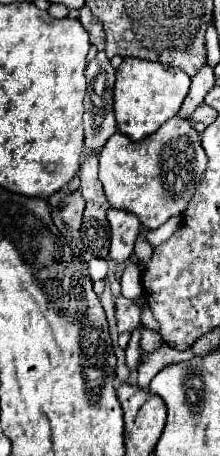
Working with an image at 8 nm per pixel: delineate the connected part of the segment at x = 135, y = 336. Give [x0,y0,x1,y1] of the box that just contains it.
[126,327,142,371]

